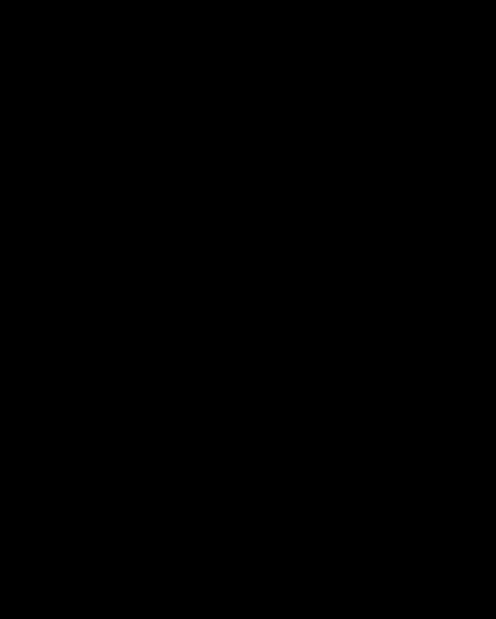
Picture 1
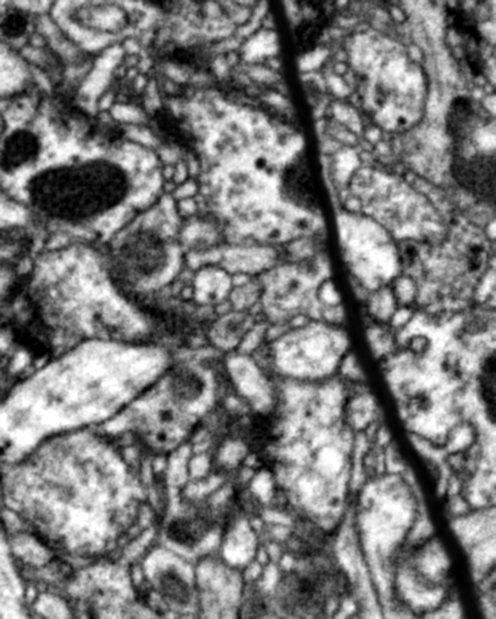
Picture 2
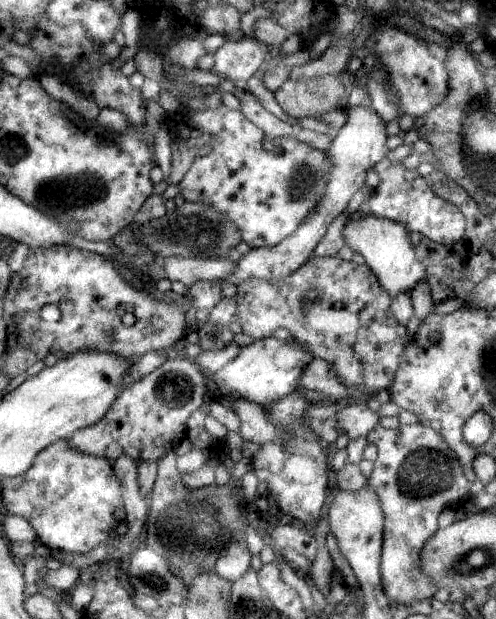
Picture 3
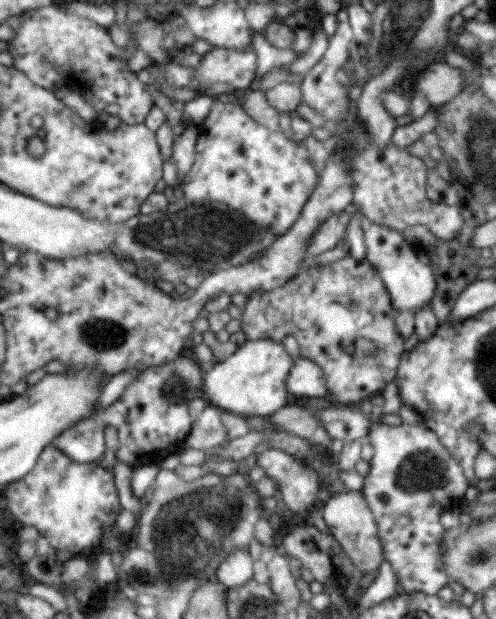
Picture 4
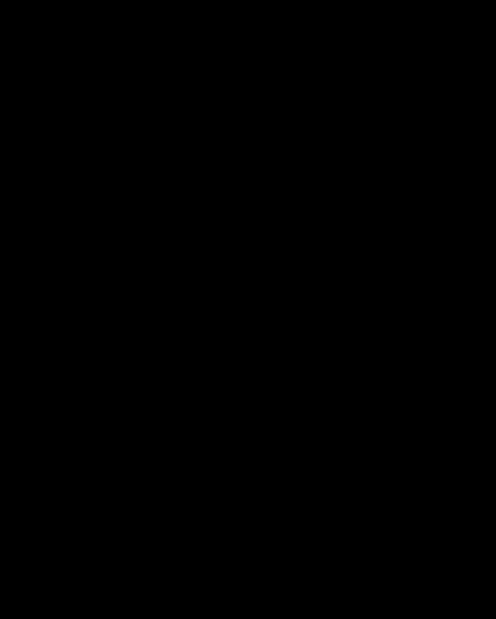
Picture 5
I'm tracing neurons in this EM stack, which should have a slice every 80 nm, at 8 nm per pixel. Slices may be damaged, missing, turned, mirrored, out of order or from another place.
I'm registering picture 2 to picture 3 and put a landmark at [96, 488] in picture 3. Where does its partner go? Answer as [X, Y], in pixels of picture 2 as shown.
[104, 486]

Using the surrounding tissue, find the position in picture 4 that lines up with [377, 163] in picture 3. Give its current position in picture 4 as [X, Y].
[377, 163]

